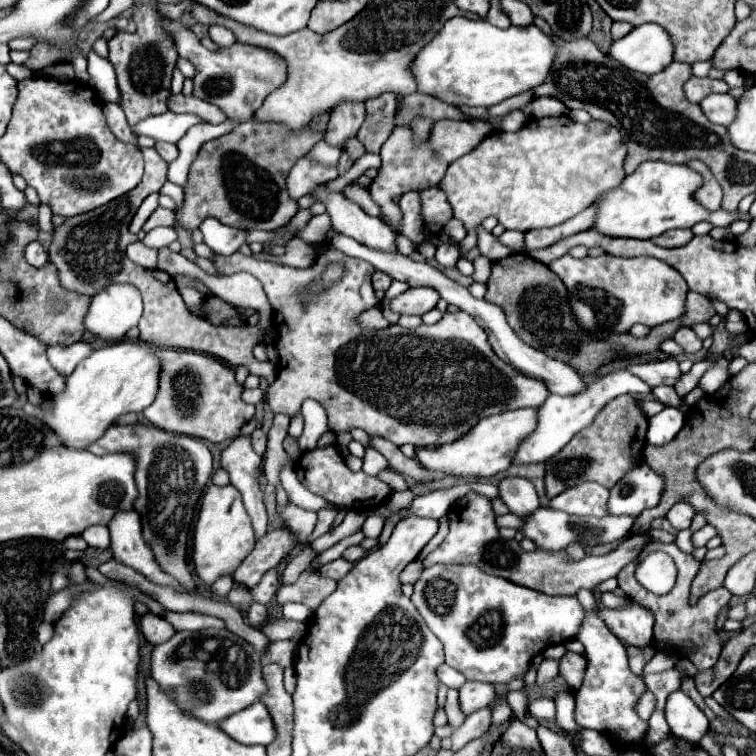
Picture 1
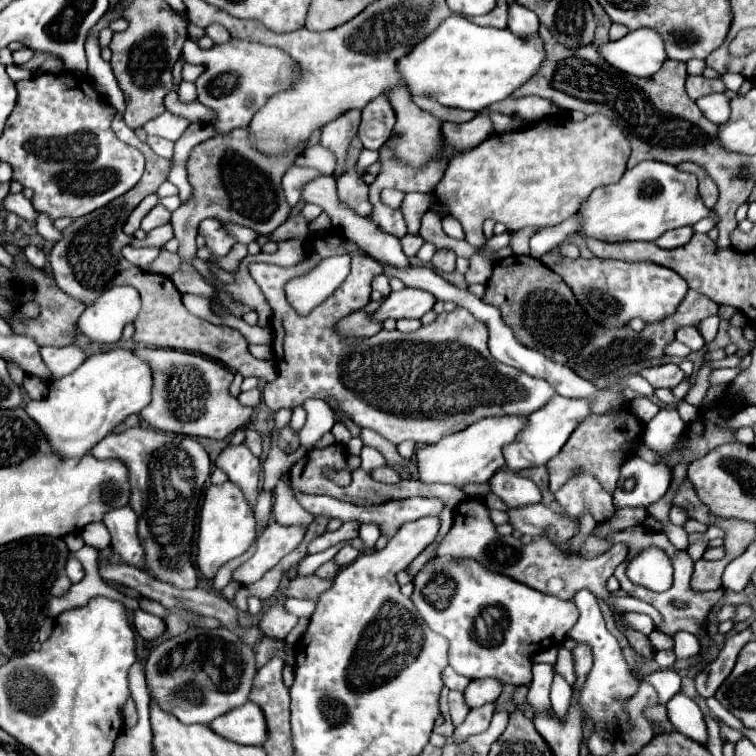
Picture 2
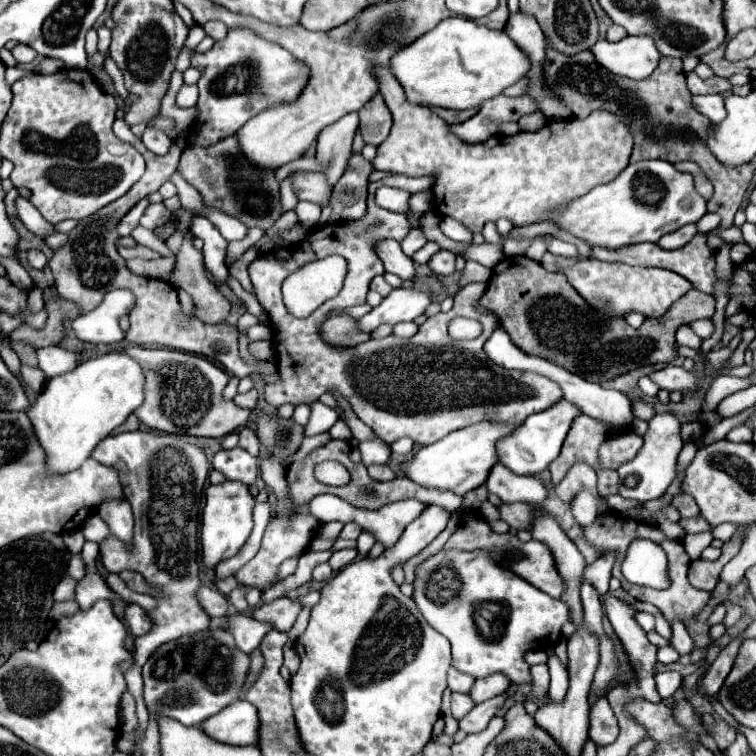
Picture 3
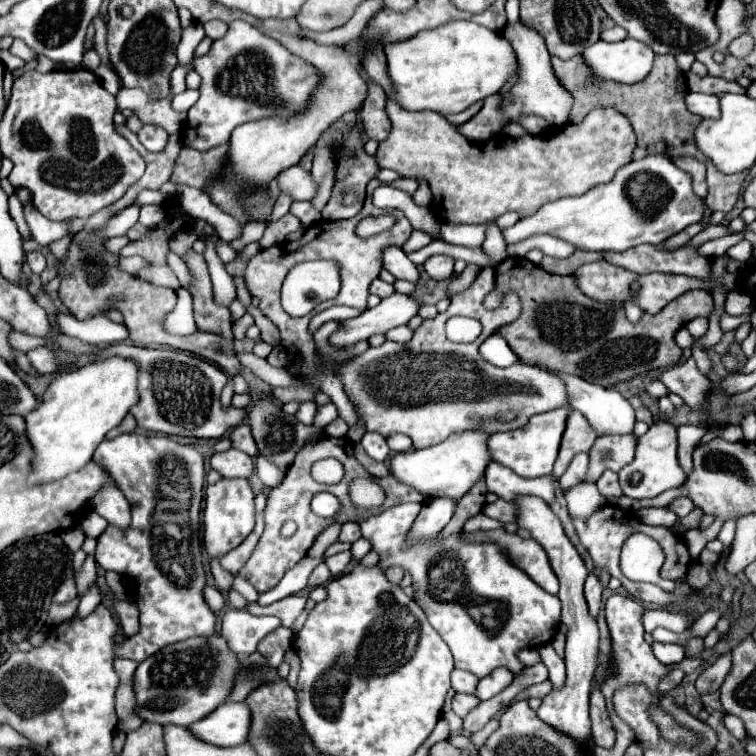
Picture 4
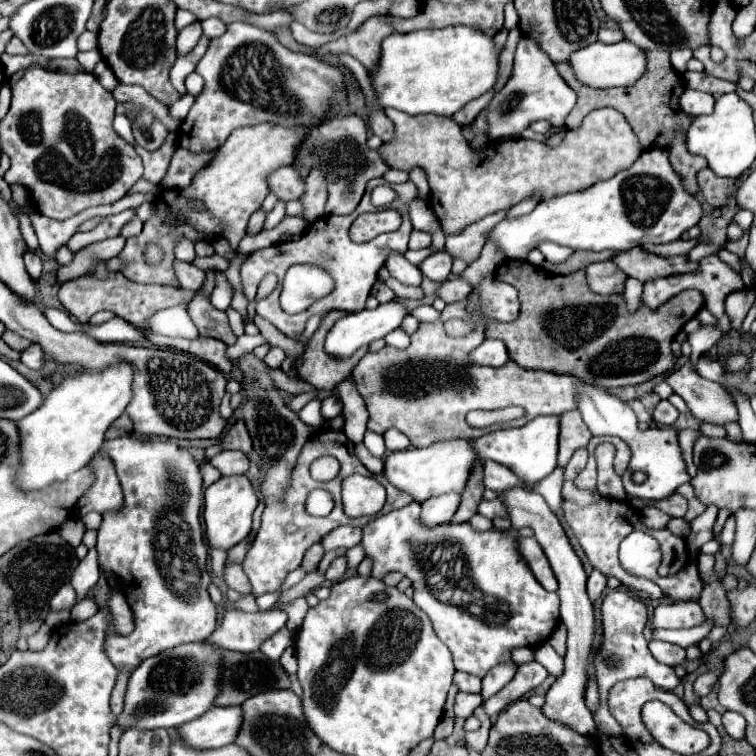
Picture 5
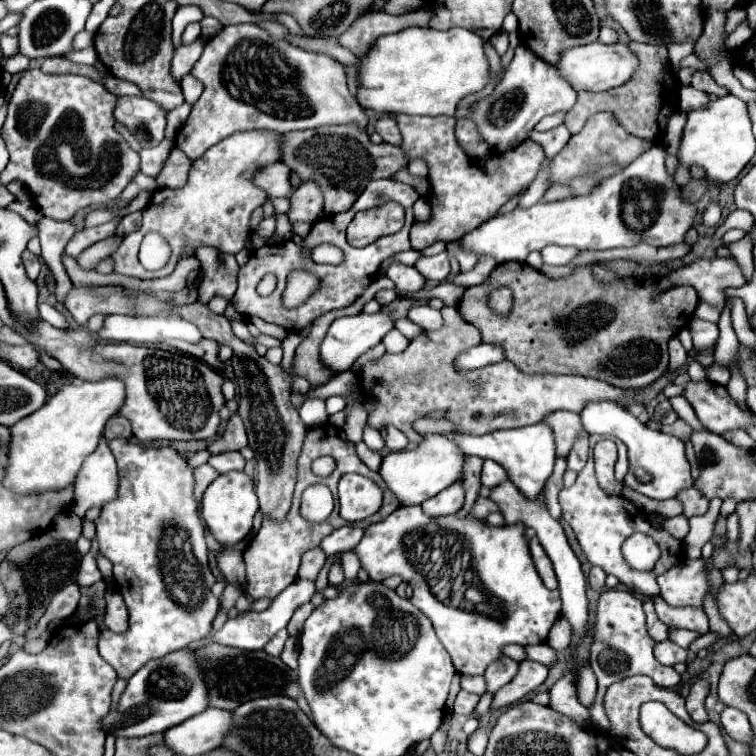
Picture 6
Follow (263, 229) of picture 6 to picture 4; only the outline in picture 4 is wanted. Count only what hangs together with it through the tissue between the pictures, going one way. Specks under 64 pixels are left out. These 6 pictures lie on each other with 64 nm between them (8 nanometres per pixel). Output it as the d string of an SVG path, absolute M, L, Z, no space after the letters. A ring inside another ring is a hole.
M280 194L280 198L278 198L278 200L276 200L276 204L274 204L274 210L272 210L270 222L274 222L274 220L282 218L284 214L288 214L288 208L290 208L290 204L292 204L292 198L288 198L286 194Z

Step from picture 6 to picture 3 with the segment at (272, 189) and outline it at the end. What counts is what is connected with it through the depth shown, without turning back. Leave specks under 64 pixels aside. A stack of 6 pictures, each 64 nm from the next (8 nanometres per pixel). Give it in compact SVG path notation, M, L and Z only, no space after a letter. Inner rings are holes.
M292 172L288 176L292 180L292 188L298 196L298 200L308 200L308 202L316 202L320 206L328 204L330 198L330 186L326 182L324 176L320 176L320 172Z

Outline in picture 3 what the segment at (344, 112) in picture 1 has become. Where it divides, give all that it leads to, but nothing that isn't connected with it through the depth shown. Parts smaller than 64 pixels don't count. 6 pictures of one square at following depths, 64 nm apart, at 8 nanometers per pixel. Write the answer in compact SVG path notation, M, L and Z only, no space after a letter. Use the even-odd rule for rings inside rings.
M358 112L342 116L338 122L326 126L316 144L316 160L322 166L322 174L328 184L334 186L346 168L346 160L352 152L352 138L358 128Z

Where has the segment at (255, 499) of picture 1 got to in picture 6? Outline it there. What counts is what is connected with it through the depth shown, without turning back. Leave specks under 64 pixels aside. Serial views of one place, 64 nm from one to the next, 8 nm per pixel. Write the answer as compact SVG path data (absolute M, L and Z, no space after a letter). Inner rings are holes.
M224 452L224 454L218 454L218 456L210 456L208 464L224 474L224 472L232 472L232 470L244 470L244 464L246 460L240 456L240 452Z

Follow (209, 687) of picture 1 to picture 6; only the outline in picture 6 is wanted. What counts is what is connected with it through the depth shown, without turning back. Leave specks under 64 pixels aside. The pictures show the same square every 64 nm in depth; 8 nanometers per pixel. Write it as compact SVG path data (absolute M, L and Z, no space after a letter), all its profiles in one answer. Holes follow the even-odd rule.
M184 648L184 650L170 652L160 660L150 660L146 666L142 666L128 680L128 686L118 706L110 710L108 716L104 716L102 720L104 732L116 738L156 734L202 712L208 706L208 692L200 668L192 658L192 654L194 654L192 650Z

